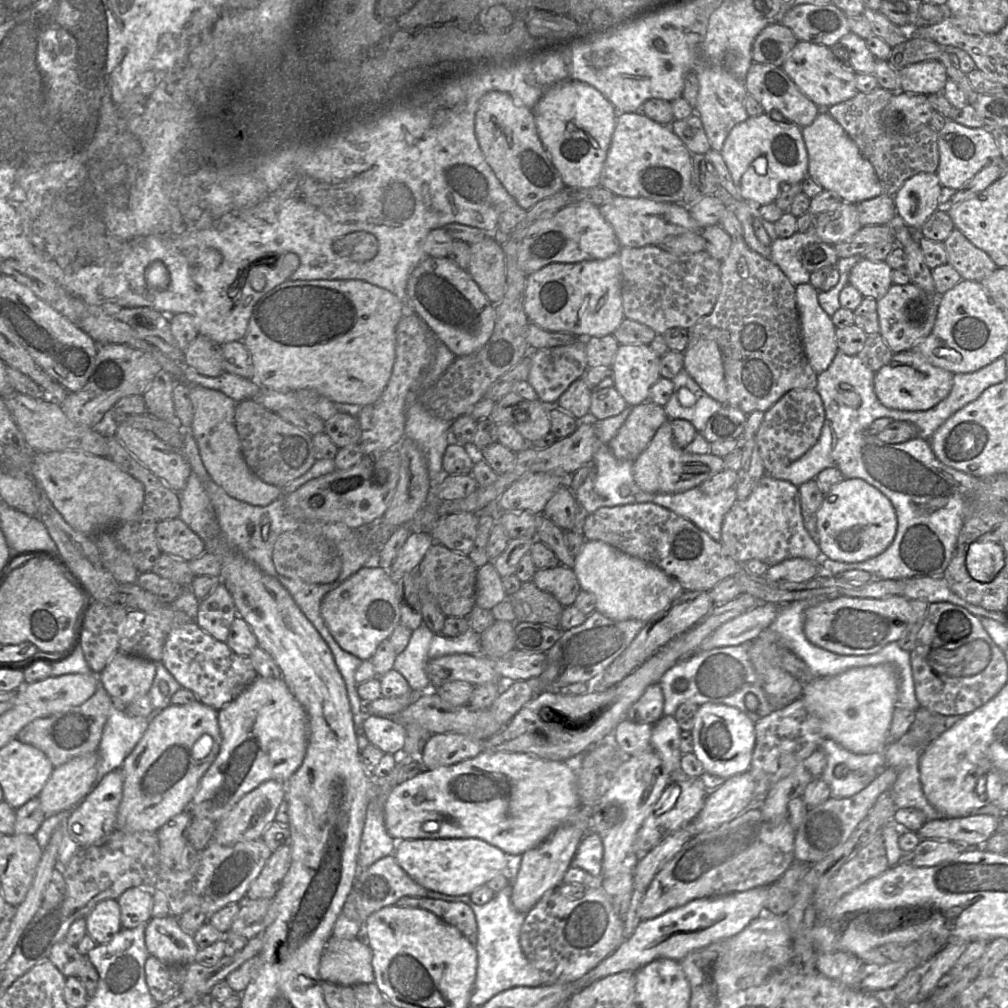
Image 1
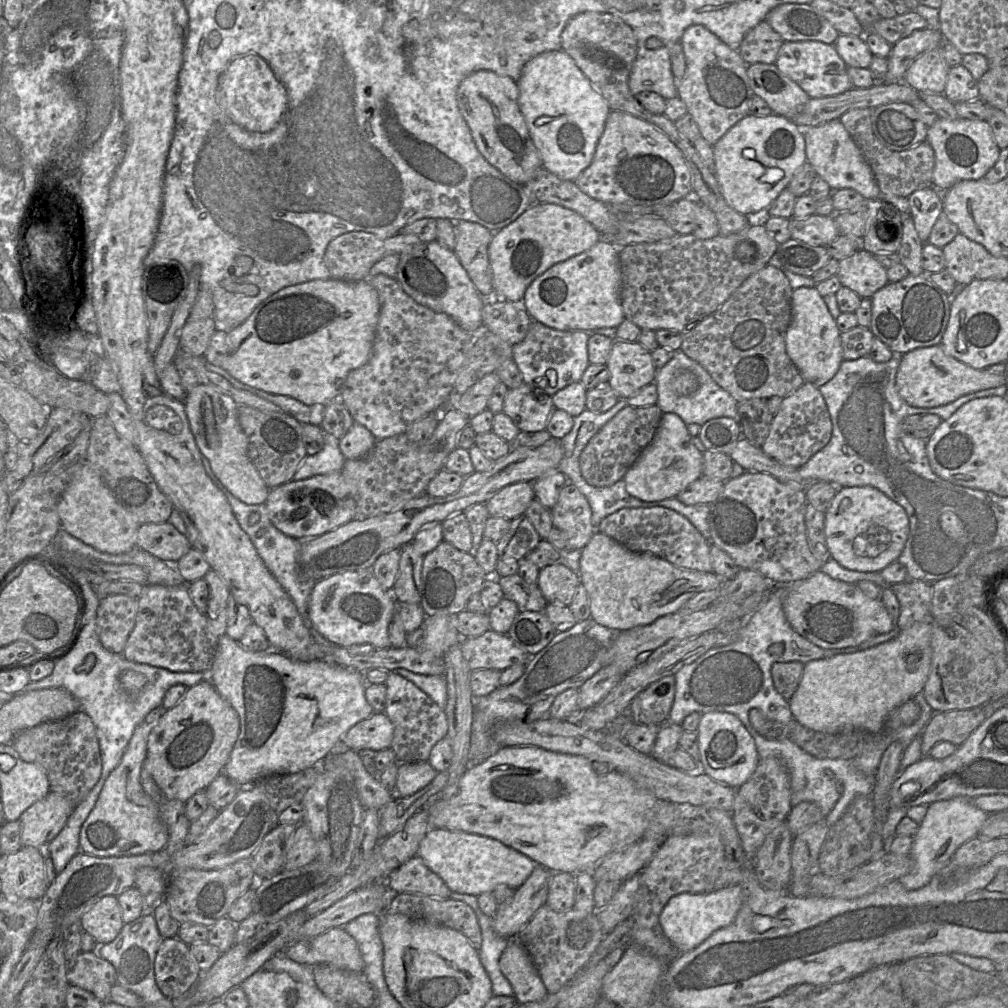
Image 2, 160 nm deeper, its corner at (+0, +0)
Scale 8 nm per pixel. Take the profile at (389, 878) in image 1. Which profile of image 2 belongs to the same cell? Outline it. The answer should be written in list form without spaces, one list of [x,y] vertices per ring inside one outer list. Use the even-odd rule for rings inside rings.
[[[418,856],[392,871],[387,885],[393,893],[416,893],[440,899],[449,899],[452,893],[442,878]]]

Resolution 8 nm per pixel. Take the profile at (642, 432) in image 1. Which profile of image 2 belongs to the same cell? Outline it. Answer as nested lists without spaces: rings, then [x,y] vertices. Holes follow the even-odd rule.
[[[658,405],[626,406],[608,421],[588,442],[580,455],[580,470],[585,481],[594,487],[611,486],[623,479],[651,443],[662,418]]]

